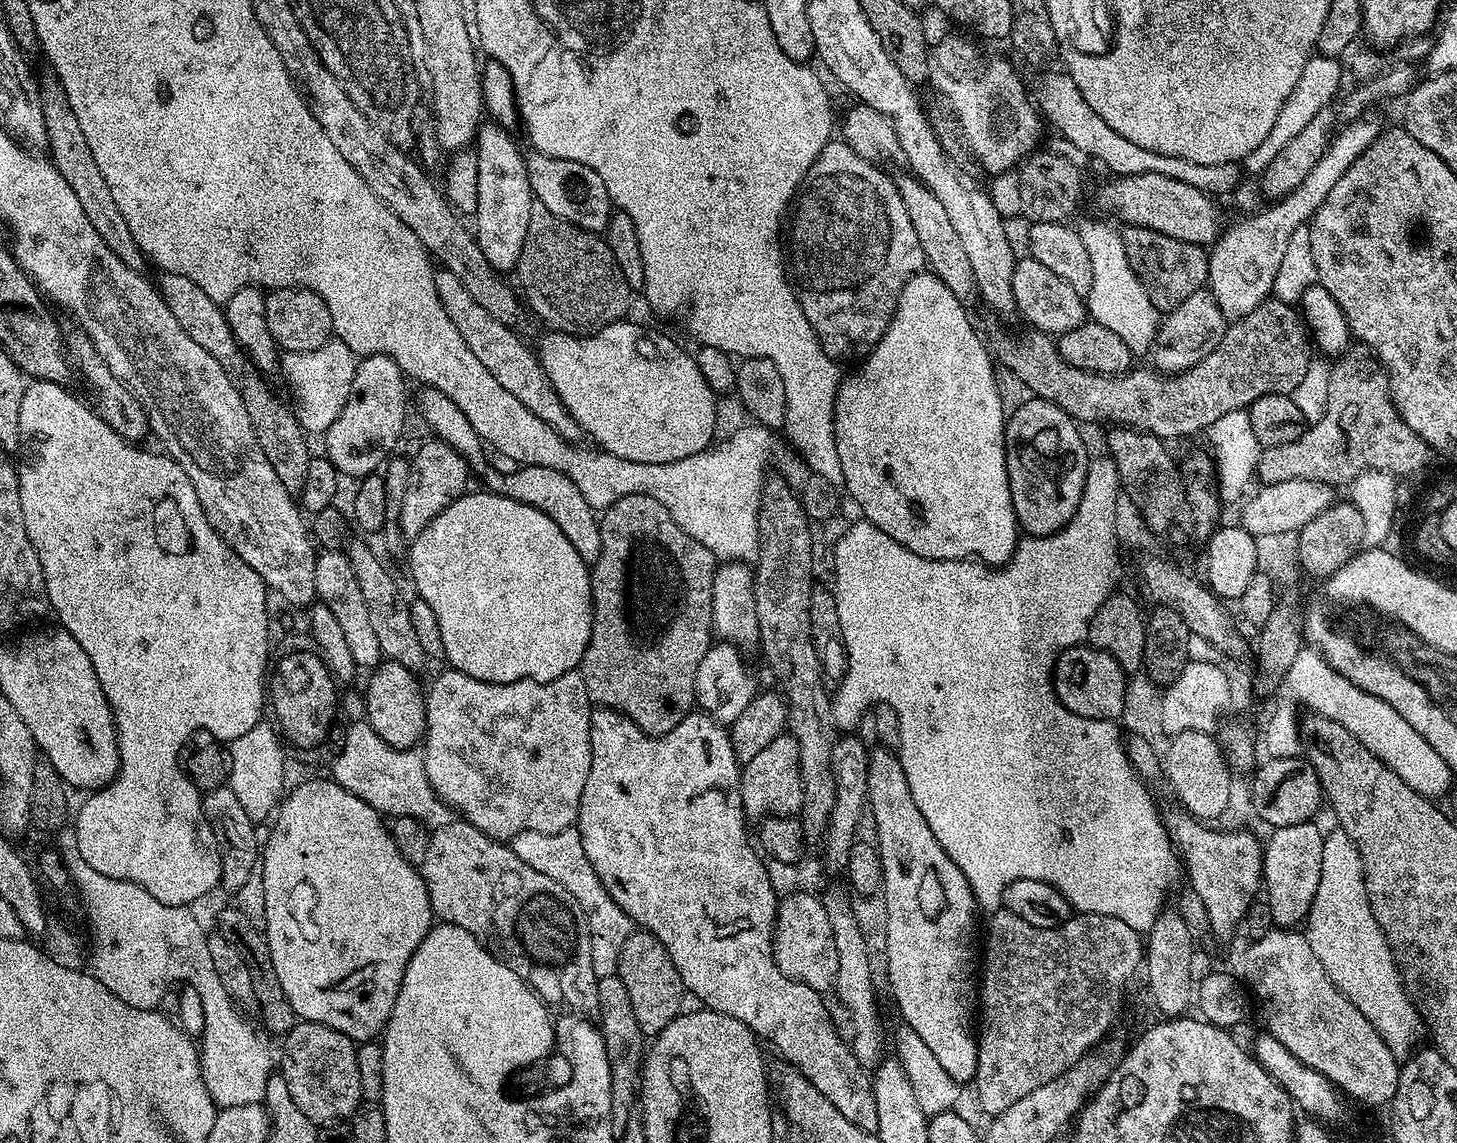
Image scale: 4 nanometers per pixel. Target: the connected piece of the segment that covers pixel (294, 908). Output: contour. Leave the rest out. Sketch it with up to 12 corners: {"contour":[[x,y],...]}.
{"contour":[[331,778],[277,807],[262,931],[301,1021],[387,1028],[434,917]]}

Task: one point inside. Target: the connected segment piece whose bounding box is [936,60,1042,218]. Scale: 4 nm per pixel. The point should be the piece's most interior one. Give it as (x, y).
(999, 123)

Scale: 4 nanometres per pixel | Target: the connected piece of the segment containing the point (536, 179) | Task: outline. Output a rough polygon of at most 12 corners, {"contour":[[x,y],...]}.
{"contour":[[537,151],[532,195],[587,232],[607,229],[614,205],[592,166]]}

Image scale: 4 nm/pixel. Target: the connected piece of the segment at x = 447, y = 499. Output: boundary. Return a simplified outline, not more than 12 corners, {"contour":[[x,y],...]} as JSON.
{"contour":[[444,440],[410,456],[400,534],[410,542],[465,495],[470,465]]}

